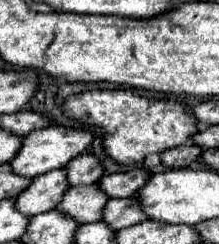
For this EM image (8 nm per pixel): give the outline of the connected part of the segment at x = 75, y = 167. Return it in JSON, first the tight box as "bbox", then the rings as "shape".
{"bbox":[67,153,103,187],"shape":[[[83,153],[67,163],[67,179],[71,187],[75,185],[93,185],[103,177],[103,165],[91,153]]]}

